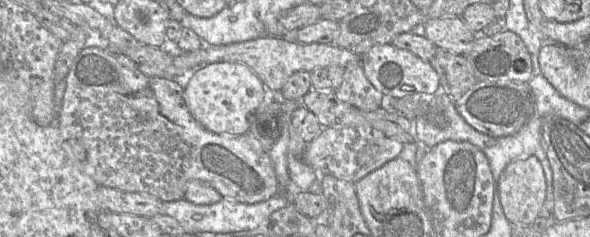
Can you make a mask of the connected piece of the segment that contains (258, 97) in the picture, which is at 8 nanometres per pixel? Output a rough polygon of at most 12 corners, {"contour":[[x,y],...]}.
{"contour":[[238,62],[194,69],[186,105],[205,129],[246,133],[265,99]]}

